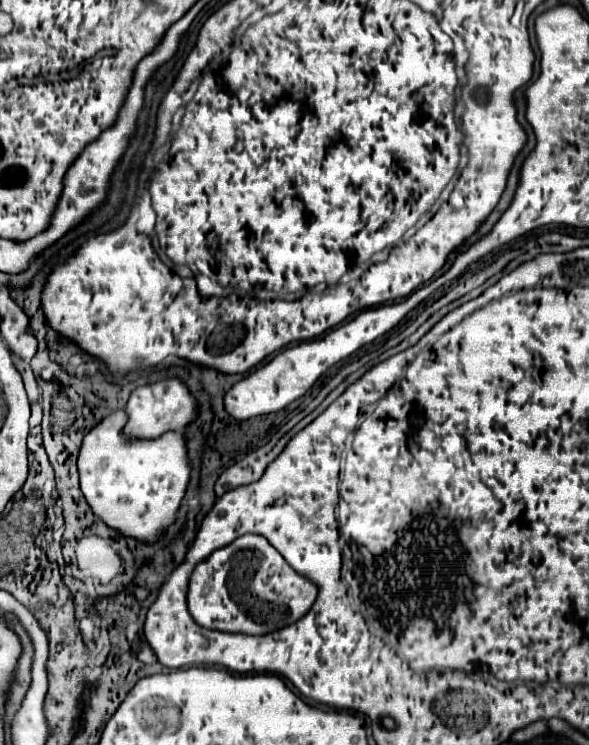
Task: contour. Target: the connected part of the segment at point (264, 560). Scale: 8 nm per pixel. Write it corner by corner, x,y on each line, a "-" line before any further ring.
244,534
194,566
188,582
188,612
202,626
220,632
264,636
298,622
314,604
316,586
296,574
264,536

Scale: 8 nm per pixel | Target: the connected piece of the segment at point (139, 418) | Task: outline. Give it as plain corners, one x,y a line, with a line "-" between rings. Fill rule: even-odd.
164,380
152,386
142,386
132,392
128,404
126,404
126,426
122,430
128,438
158,438
170,430
182,430
188,422
196,416
196,404
194,398
188,394
186,386
180,380

